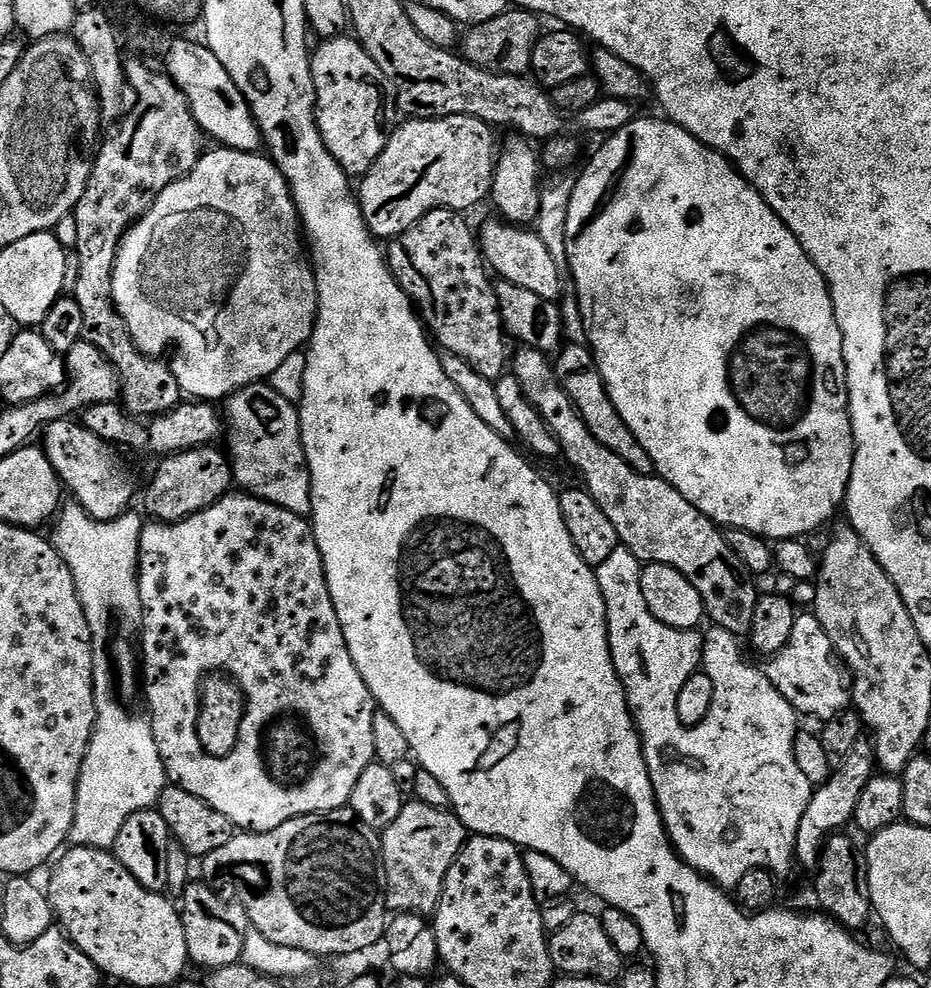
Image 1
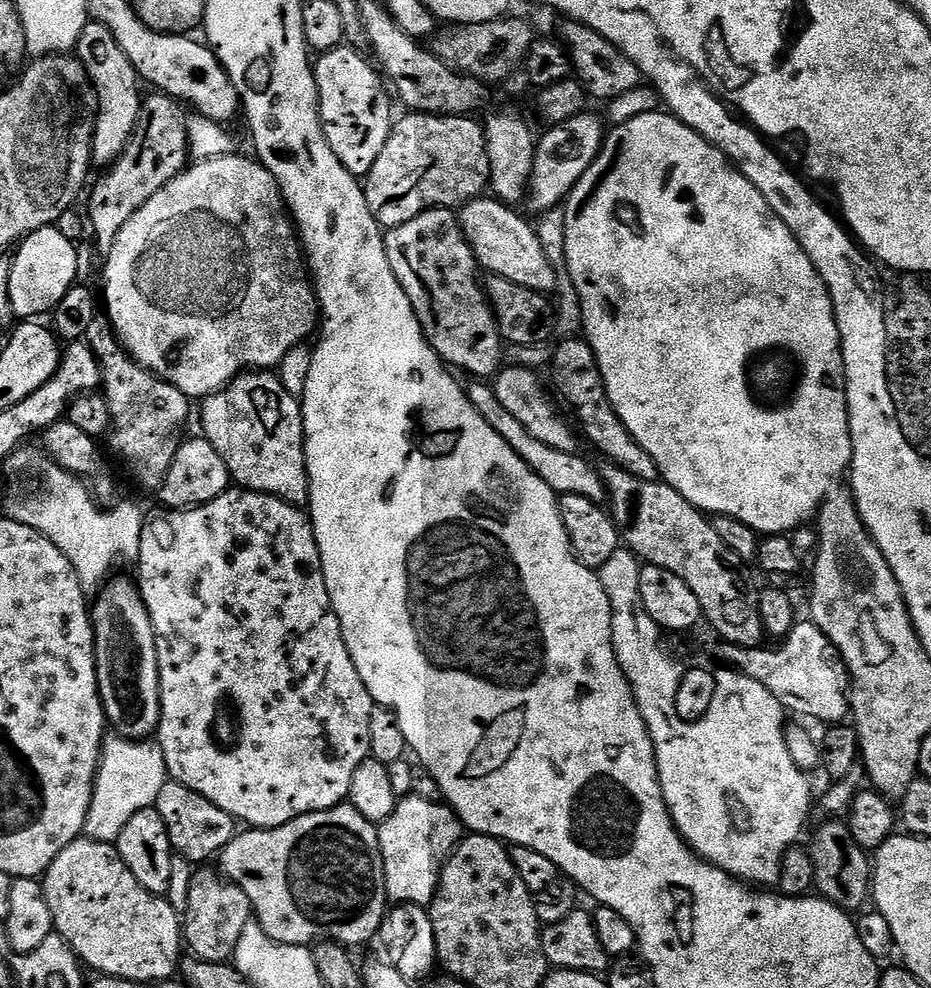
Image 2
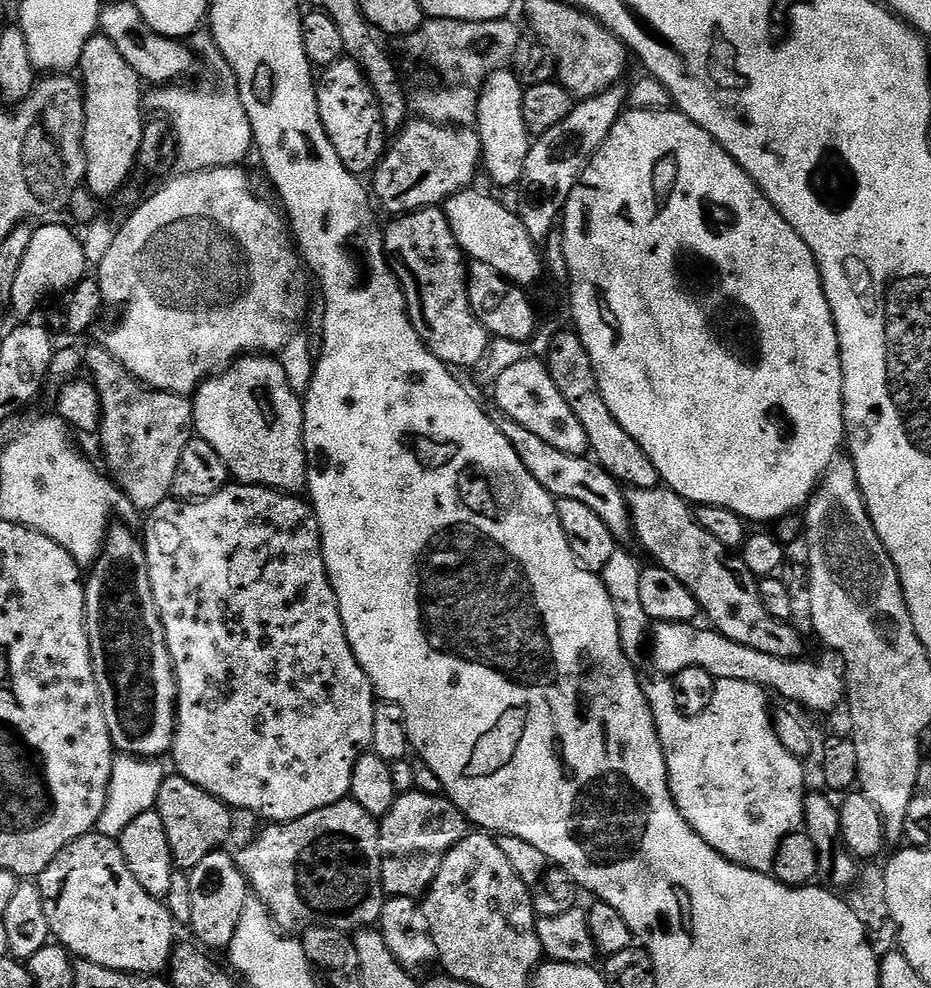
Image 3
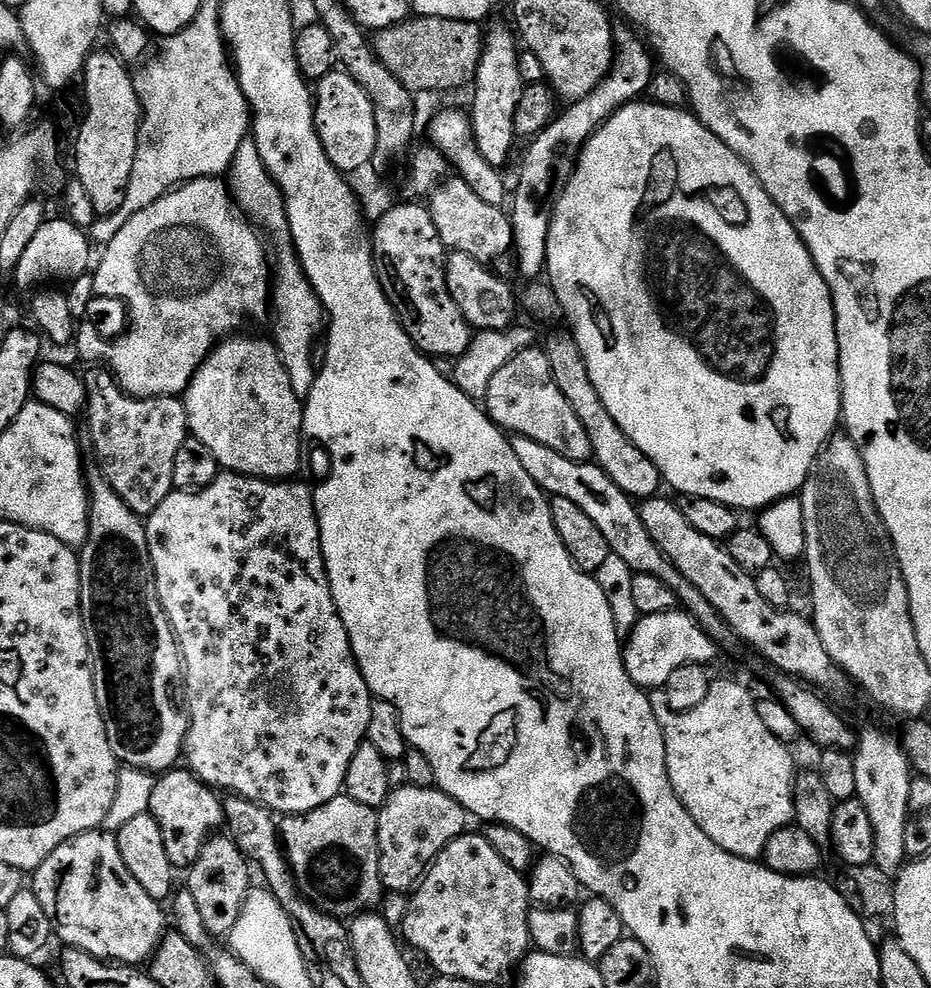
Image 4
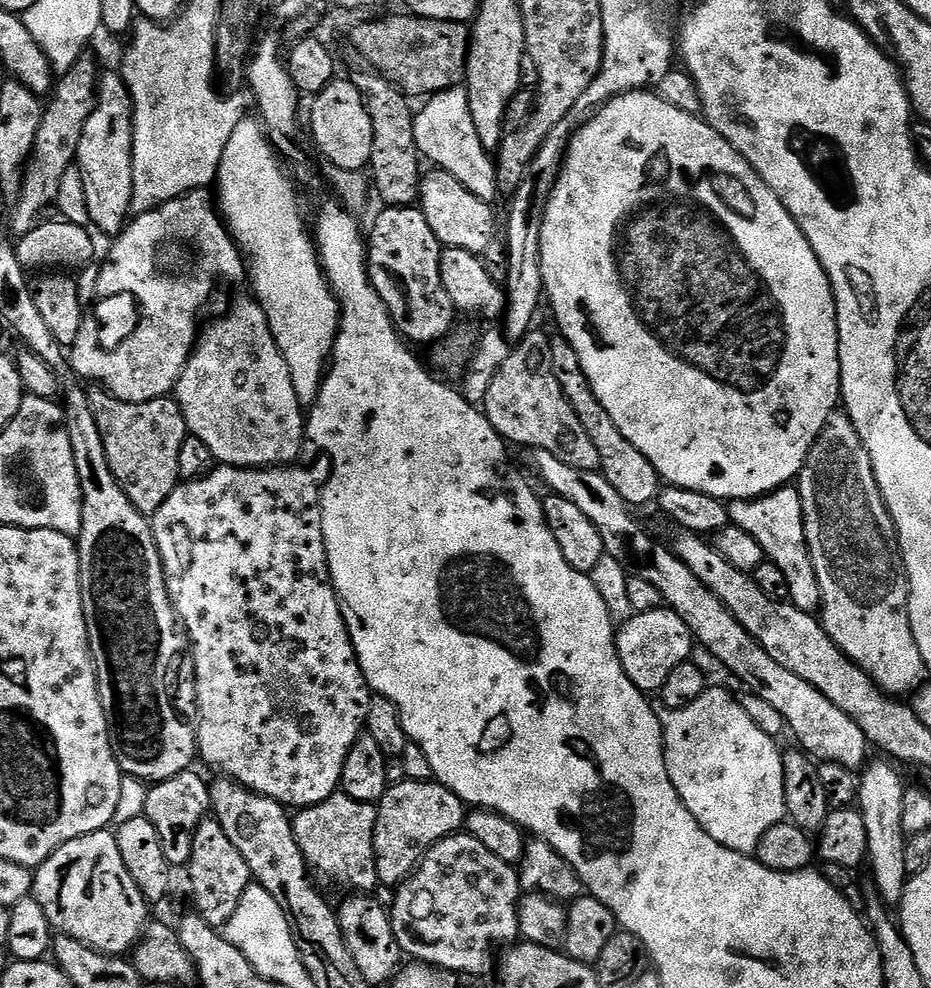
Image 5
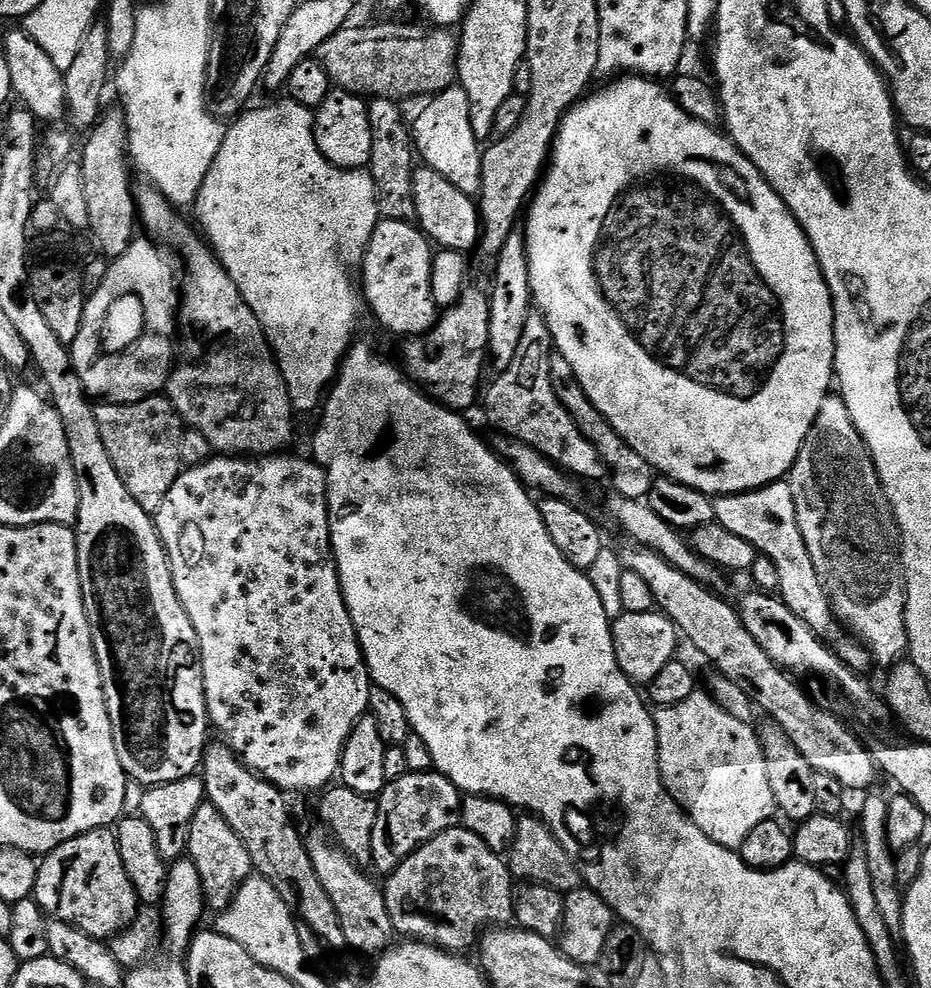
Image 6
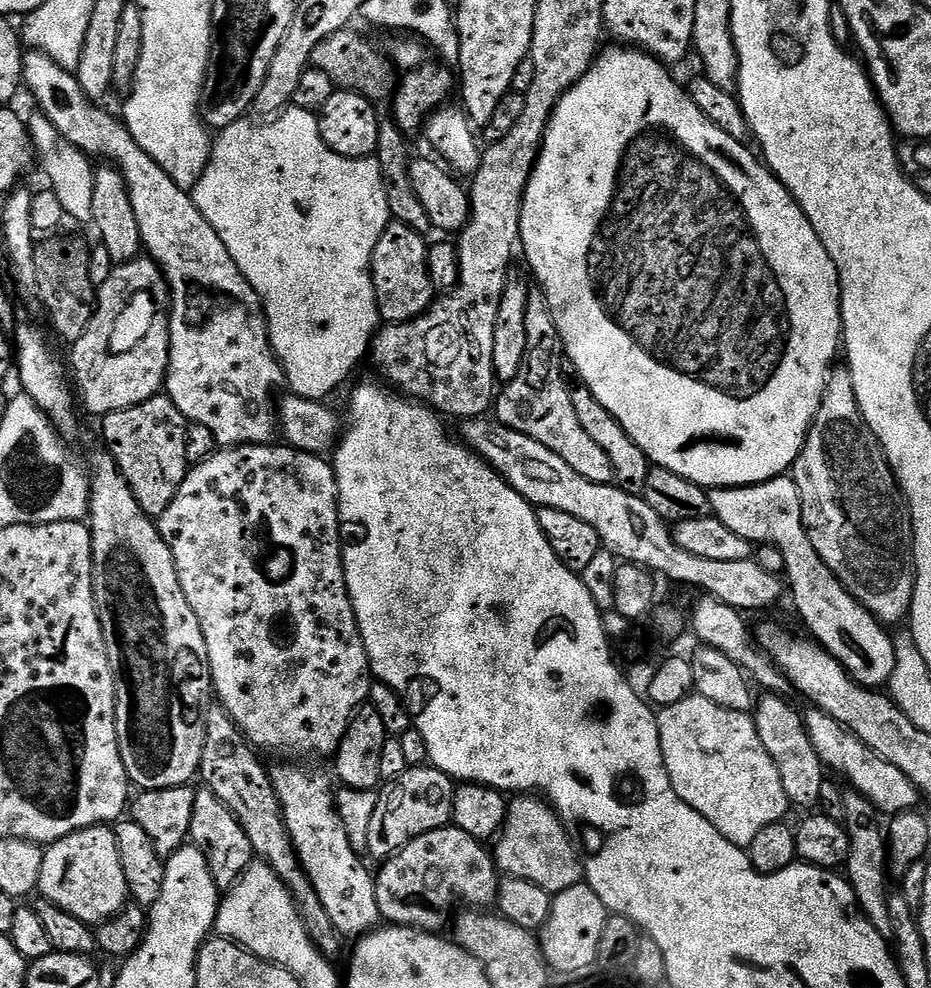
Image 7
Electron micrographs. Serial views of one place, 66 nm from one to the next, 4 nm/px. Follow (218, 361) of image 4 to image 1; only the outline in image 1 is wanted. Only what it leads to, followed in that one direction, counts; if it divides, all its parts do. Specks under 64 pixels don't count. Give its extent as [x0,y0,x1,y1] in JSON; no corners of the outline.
[222,382,312,517]

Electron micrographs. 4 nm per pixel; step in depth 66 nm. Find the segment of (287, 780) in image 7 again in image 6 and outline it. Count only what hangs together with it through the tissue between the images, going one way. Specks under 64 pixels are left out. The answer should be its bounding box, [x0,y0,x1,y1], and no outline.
[306,835,394,953]

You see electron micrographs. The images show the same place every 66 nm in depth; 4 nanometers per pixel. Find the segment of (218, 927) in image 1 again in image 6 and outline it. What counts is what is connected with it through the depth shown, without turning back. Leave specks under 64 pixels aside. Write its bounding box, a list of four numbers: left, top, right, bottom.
[186,802,254,914]

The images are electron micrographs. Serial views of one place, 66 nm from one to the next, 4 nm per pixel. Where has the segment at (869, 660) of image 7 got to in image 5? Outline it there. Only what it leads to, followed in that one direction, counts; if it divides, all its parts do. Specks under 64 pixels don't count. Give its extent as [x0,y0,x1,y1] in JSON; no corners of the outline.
[728,487,820,613]

